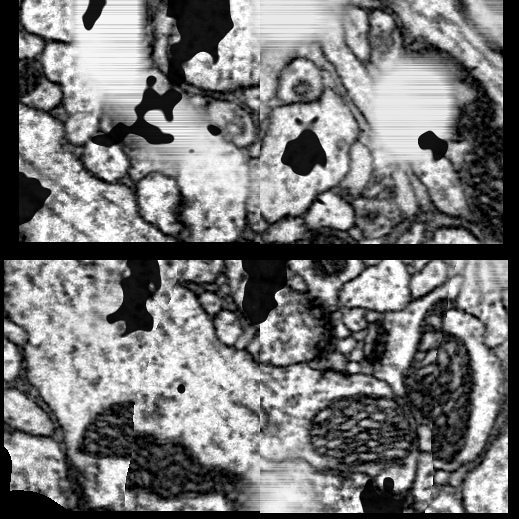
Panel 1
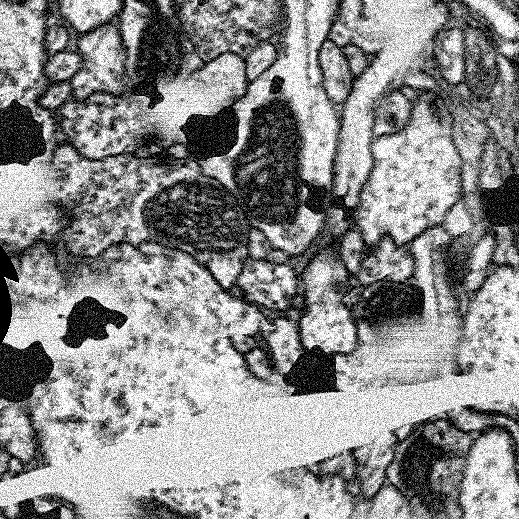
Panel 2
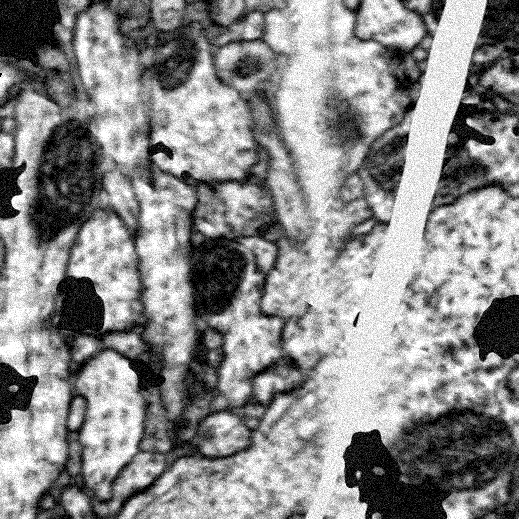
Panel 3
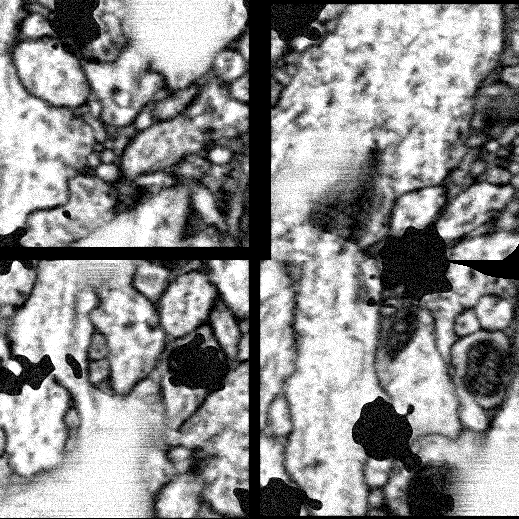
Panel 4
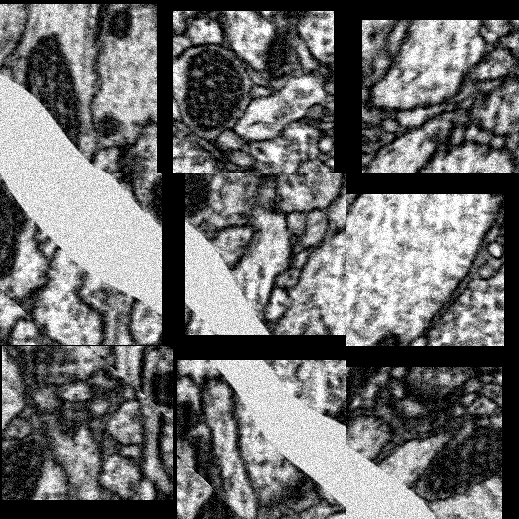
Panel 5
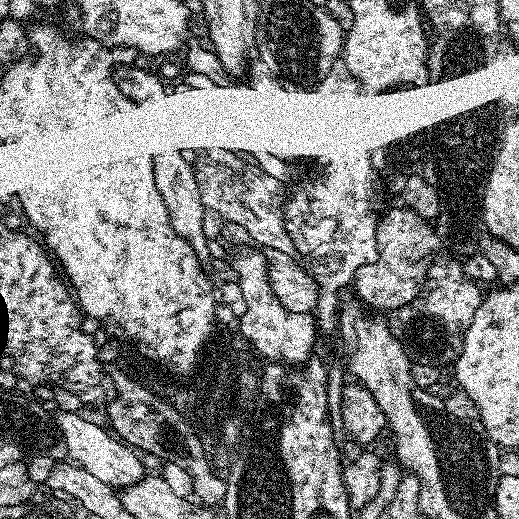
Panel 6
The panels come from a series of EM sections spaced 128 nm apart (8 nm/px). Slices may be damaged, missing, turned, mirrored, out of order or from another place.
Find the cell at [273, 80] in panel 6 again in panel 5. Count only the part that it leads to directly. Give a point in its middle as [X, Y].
[269, 115]

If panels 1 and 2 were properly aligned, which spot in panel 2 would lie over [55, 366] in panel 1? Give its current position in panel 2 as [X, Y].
[60, 435]

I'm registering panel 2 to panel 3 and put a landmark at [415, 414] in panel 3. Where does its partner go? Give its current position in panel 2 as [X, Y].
[199, 506]

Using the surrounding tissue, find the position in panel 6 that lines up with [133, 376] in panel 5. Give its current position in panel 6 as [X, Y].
[333, 372]

